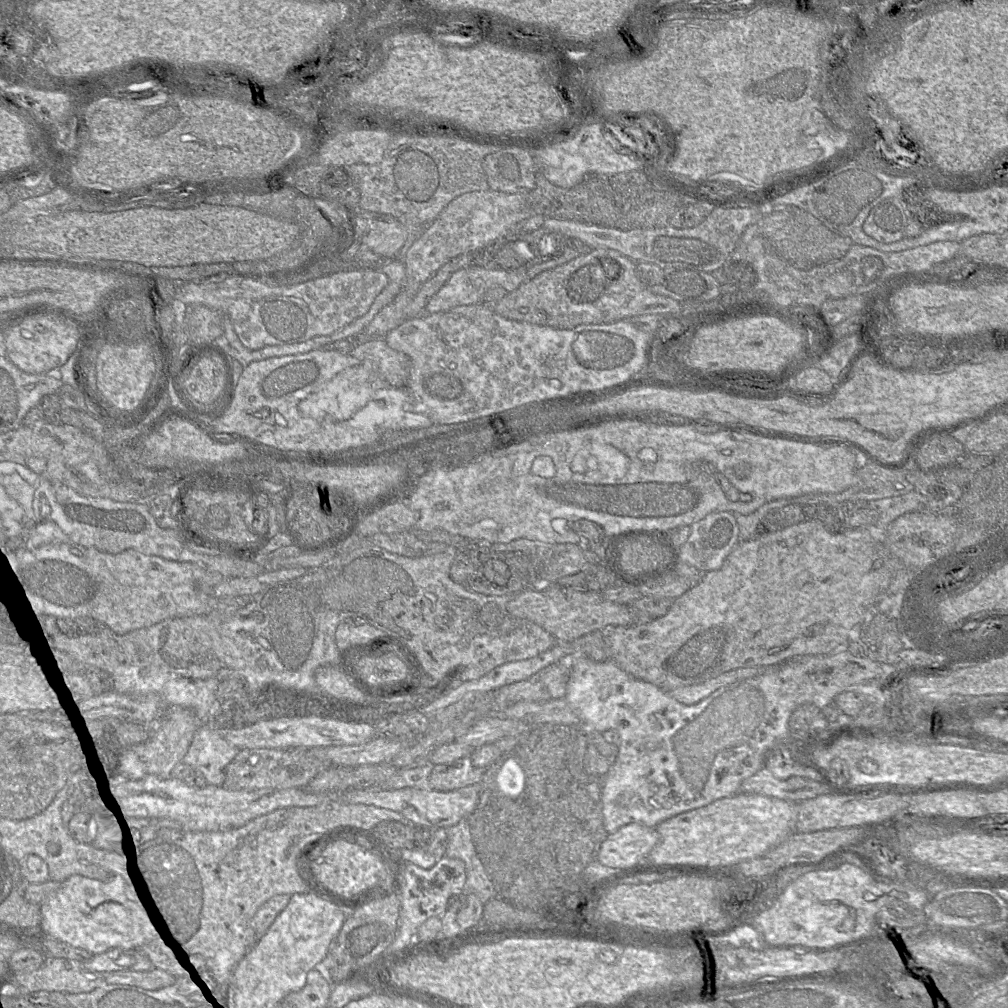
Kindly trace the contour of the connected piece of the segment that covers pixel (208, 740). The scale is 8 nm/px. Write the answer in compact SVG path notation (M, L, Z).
M202 726L196 732L185 757L171 774L178 778L189 778L188 767L194 765L205 775L209 784L221 785L226 778L227 767L241 750L214 728Z

